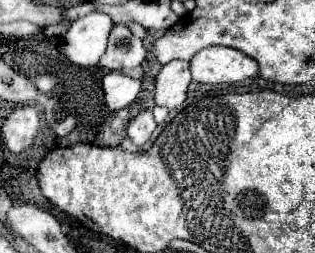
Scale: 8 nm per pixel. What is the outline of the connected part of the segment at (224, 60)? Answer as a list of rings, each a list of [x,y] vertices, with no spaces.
[[[209,46],[197,52],[189,64],[193,80],[201,84],[235,84],[259,70],[253,58],[227,46]]]

